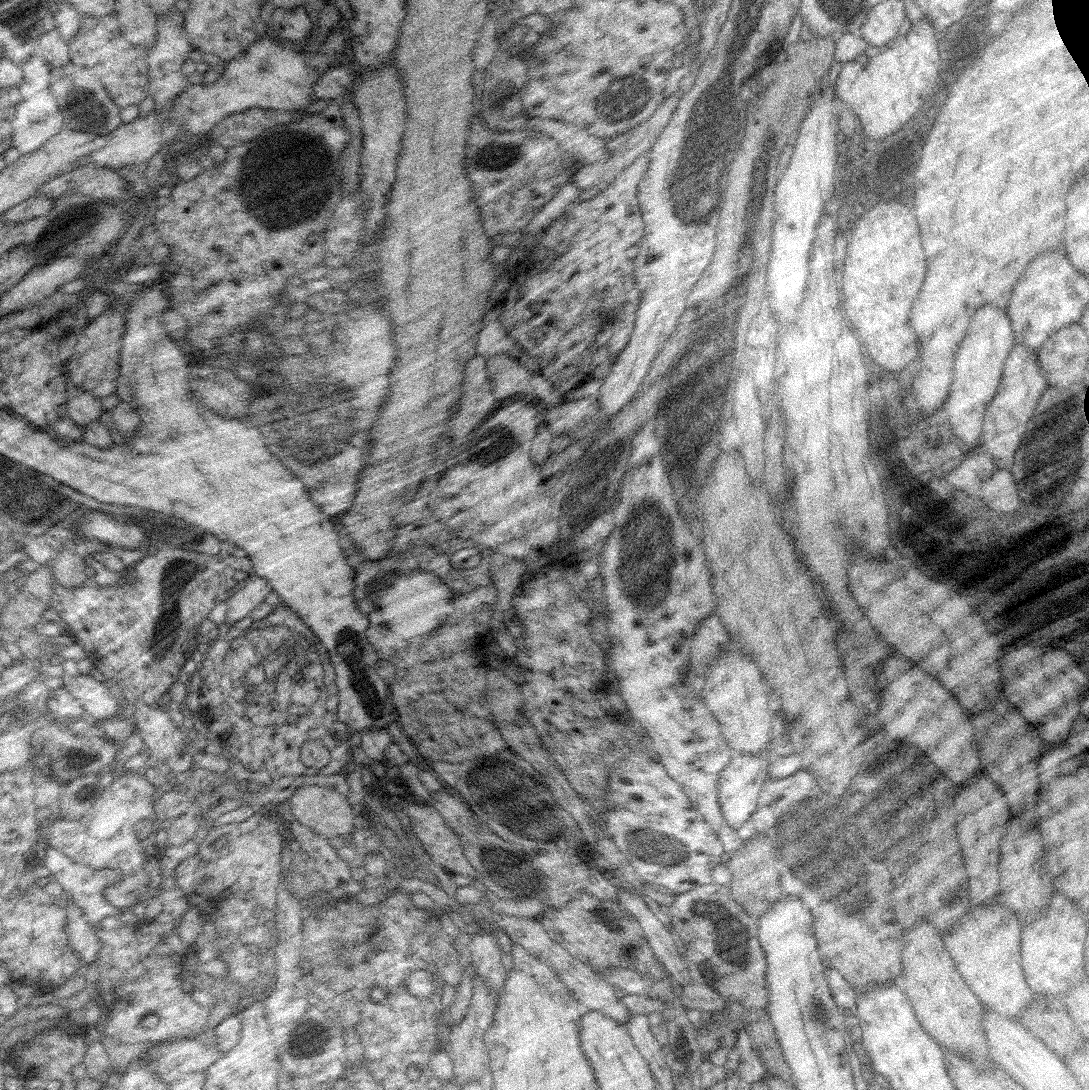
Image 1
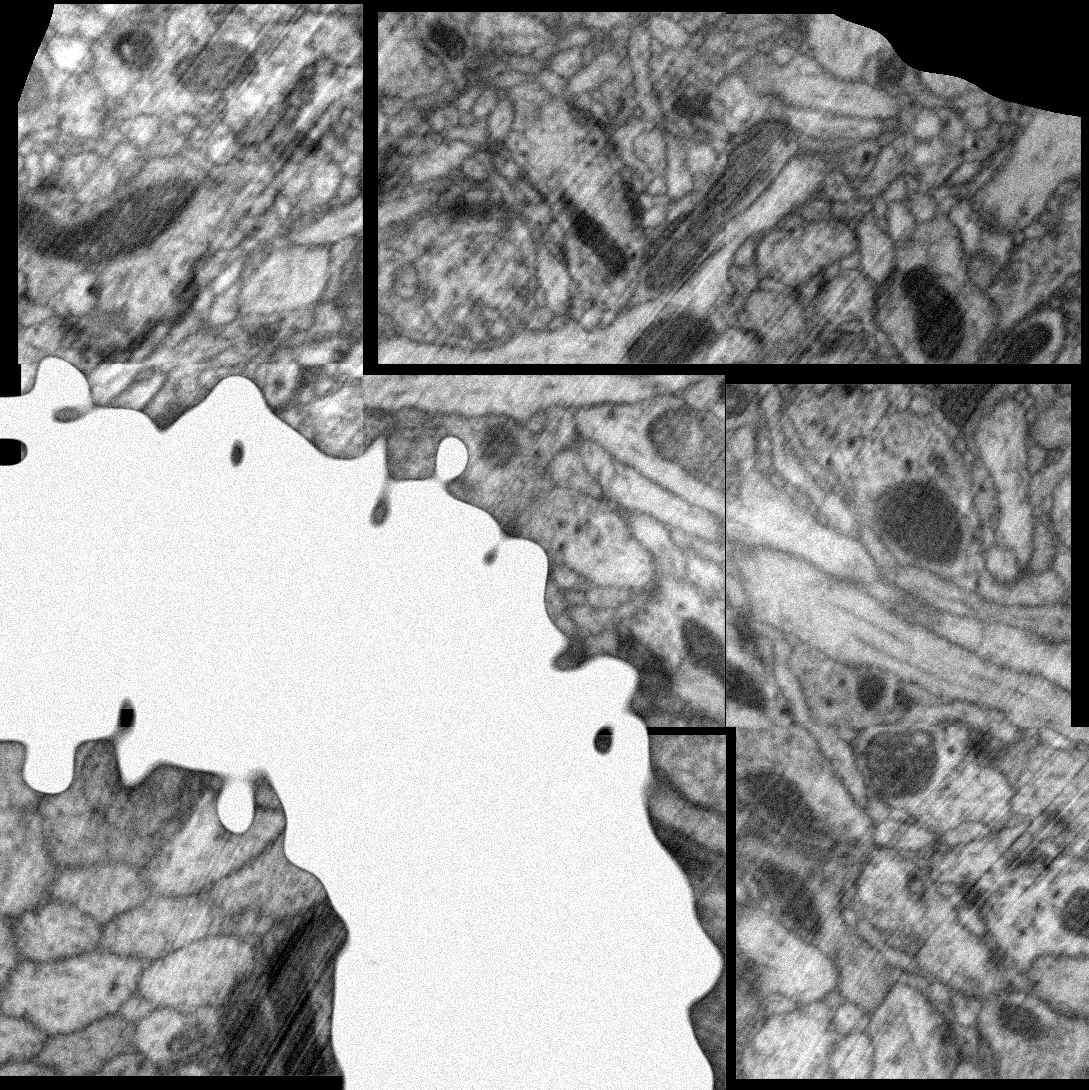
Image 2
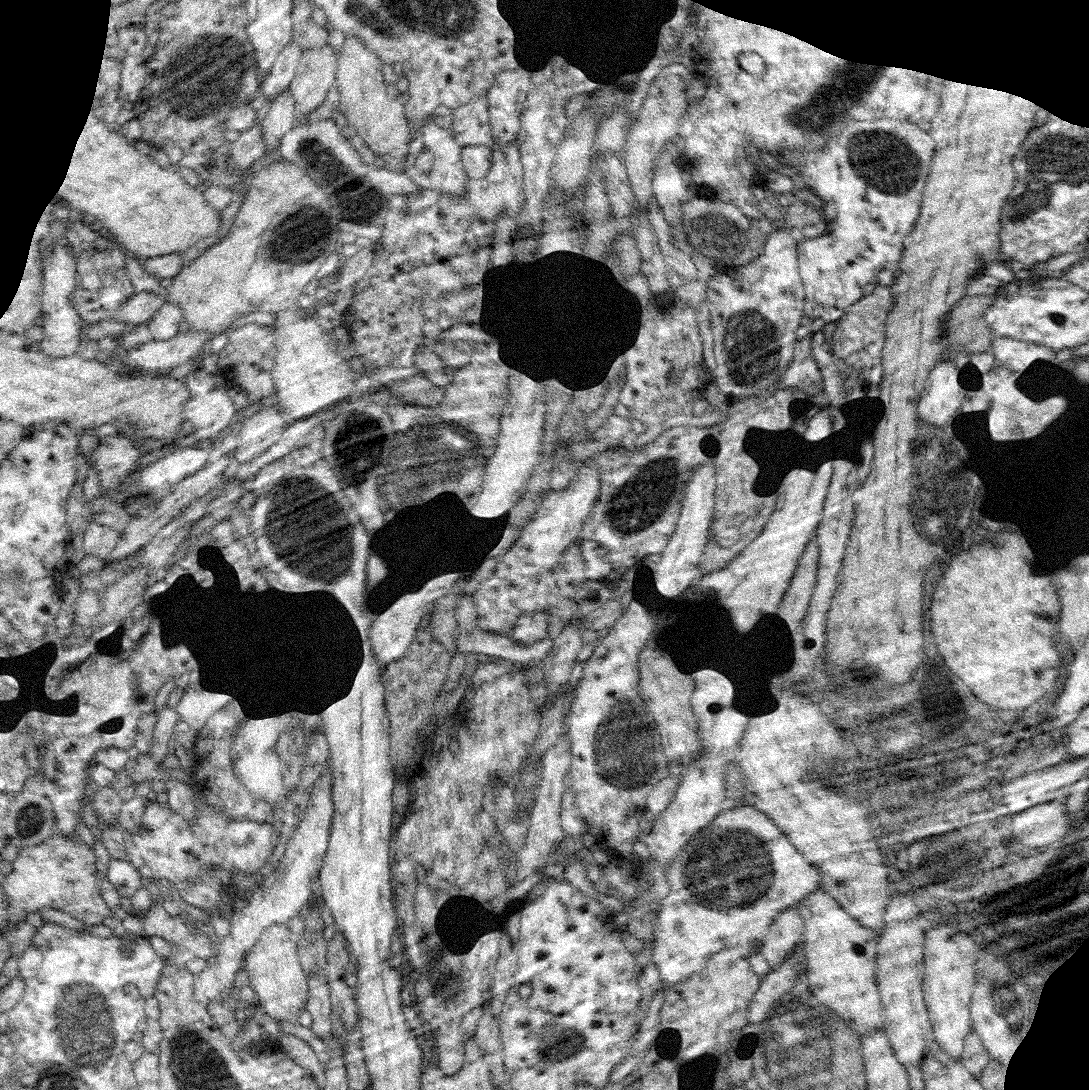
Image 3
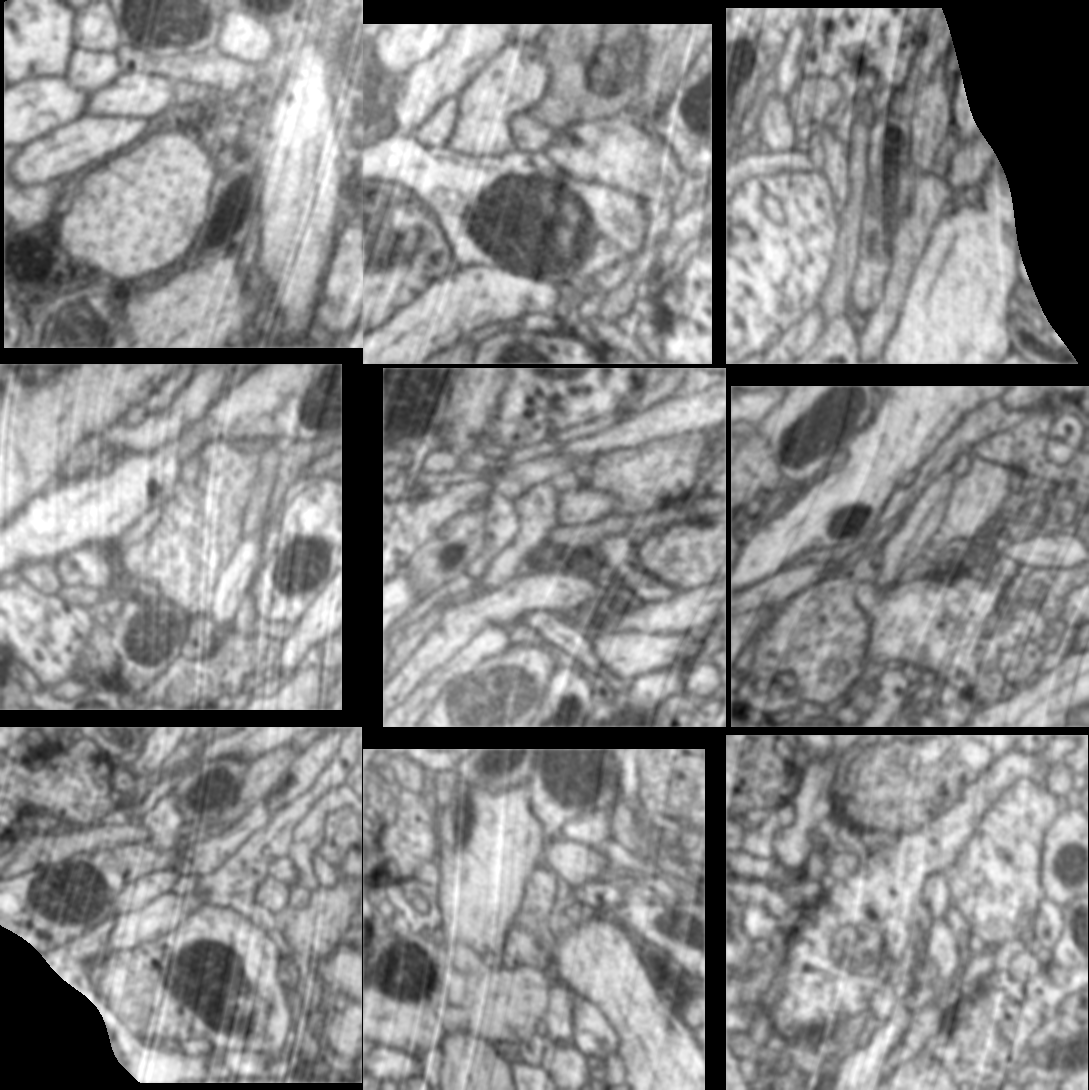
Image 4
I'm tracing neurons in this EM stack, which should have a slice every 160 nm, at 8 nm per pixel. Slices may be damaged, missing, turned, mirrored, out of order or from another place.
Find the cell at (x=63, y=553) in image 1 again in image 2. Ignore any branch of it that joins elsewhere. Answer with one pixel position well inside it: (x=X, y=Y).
(x=648, y=147)

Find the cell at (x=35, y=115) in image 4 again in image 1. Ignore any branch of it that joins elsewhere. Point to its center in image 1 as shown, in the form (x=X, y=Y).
(x=1051, y=293)

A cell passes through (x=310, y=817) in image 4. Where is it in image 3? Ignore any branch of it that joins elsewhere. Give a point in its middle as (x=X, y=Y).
(x=447, y=176)

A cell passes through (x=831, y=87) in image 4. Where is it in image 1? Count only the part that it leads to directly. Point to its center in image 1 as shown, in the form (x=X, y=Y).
(x=755, y=885)

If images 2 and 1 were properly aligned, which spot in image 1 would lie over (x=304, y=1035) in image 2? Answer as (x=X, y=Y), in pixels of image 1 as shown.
(x=1038, y=533)

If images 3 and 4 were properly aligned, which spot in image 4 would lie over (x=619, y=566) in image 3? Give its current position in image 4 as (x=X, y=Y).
(x=408, y=508)

